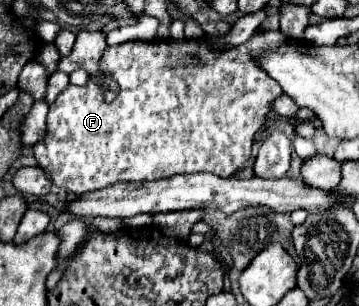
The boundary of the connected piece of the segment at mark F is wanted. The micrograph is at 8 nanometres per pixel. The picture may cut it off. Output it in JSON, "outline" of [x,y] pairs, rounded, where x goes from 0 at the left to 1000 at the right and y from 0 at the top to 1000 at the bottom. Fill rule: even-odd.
{"outline":[[[713,105],[691,137],[646,163],[591,163],[574,131],[513,137],[345,137],[306,150],[284,196],[284,242],[334,275],[334,301],[312,333],[290,333],[273,255],[240,281],[189,281],[134,366],[134,444],[95,477],[106,536],[134,562],[145,595],[206,634],[234,634],[312,608],[323,595],[446,588],[490,569],[585,562],[641,582],[669,556],[702,490],[708,438],[741,399],[752,340],[786,307],[786,288],[730,222],[708,183],[735,163],[769,163],[786,105]]]}

